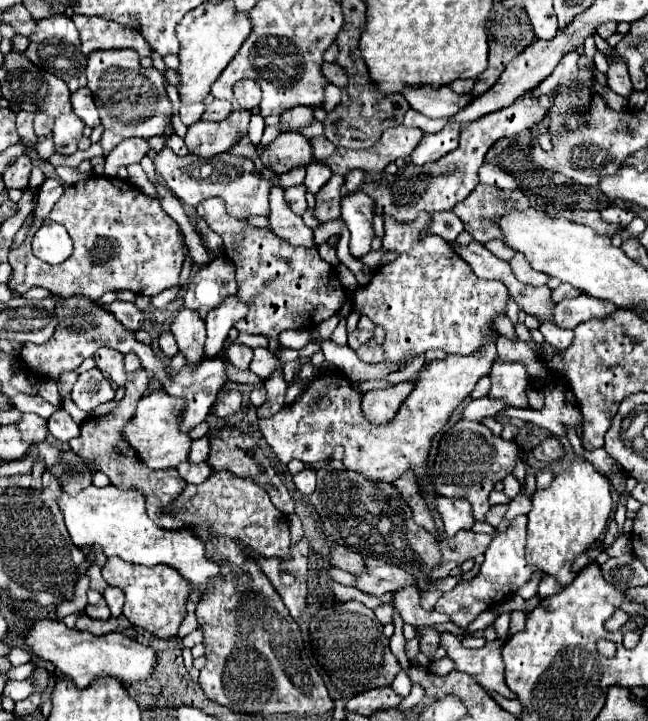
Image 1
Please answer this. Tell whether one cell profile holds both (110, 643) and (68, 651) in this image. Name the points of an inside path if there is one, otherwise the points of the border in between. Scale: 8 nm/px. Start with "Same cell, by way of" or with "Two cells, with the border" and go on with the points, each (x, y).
Same cell, by way of (91, 651)

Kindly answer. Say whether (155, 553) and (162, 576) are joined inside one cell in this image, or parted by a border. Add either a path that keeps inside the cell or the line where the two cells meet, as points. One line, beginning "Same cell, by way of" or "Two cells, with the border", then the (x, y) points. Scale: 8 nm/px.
Two cells, with the border (130, 563), (146, 567), (168, 564), (170, 567), (176, 568), (181, 573), (181, 576), (184, 576), (187, 580), (189, 580), (189, 582)

